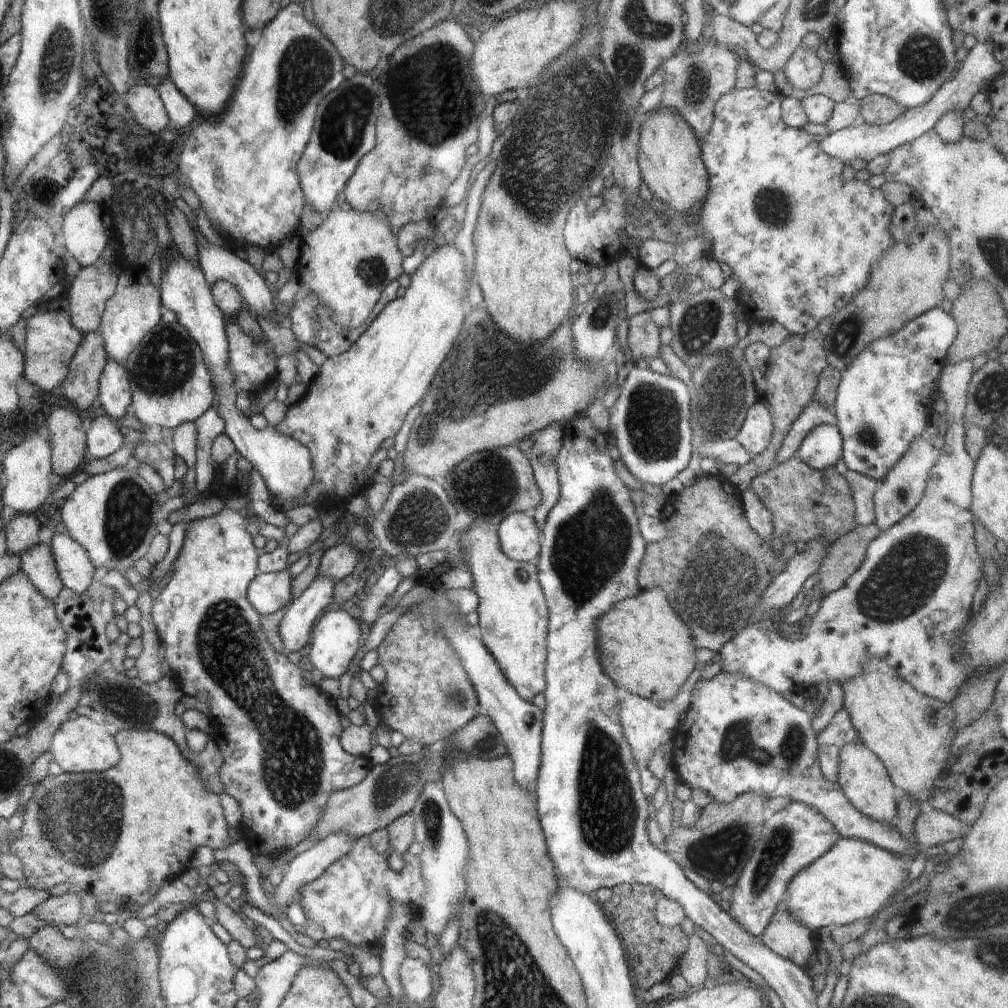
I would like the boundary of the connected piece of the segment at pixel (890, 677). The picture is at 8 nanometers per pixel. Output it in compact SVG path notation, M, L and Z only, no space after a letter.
M870 659L859 675L841 682L844 692L843 707L849 712L849 720L857 730L858 740L865 744L884 763L889 777L899 795L913 796L921 802L928 800L934 790L935 780L947 769L950 747L955 737L953 708L949 703L918 692L904 680L892 665L884 659Z

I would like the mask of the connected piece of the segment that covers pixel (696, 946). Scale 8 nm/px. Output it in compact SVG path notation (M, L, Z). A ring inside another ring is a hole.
M698 935L688 937L688 948L679 962L682 977L692 987L703 985L708 975L708 946Z

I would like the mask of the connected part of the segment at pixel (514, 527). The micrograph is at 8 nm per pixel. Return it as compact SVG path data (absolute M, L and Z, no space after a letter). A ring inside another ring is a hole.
M515 512L498 525L501 551L511 559L534 562L539 559L542 531L532 514Z

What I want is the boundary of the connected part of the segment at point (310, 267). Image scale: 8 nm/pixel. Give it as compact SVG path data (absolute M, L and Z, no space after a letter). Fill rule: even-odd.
M346 205L330 210L315 230L303 232L300 259L292 272L296 272L300 286L309 289L325 307L333 319L347 329L358 328L373 316L373 306L378 302L384 288L403 273L404 256L398 248L397 235L392 232L389 218L381 211L355 211Z

